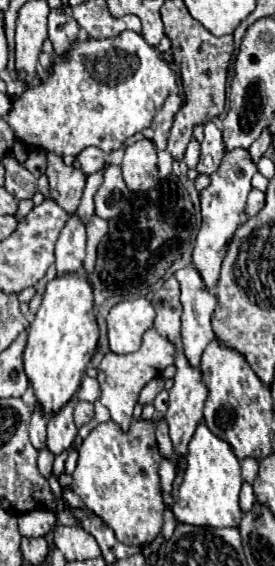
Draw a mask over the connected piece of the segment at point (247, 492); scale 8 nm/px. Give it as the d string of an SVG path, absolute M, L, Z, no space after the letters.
M242 484L242 492L240 492L240 510L248 512L254 506L254 492L250 484Z

